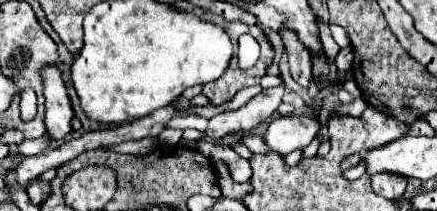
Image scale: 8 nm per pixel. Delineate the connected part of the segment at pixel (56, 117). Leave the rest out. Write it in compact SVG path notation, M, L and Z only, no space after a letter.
M56 64L44 66L42 70L44 98L46 98L46 128L54 140L62 140L72 132L70 120L74 118L72 102L68 98L62 72Z

